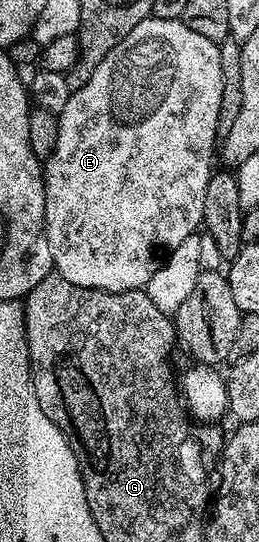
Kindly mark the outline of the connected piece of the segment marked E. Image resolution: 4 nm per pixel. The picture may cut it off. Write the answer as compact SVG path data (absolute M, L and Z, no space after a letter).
M144 18L126 38L121 39L107 56L103 56L99 68L91 75L91 80L83 84L83 88L72 91L63 104L61 113L57 115L59 124L59 140L55 140L55 152L44 159L45 171L45 231L51 244L53 269L62 278L71 280L71 284L106 290L114 294L124 290L139 290L149 283L151 276L160 268L169 251L179 248L187 236L198 233L203 226L203 199L207 193L207 180L212 176L215 155L219 150L216 128L219 119L219 104L223 93L223 73L220 68L220 45L207 40L207 36L199 36L199 32L191 32L184 20L176 18Z

